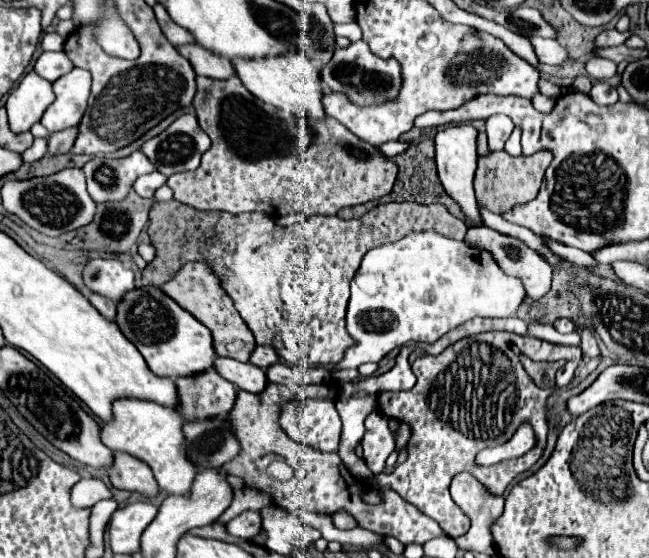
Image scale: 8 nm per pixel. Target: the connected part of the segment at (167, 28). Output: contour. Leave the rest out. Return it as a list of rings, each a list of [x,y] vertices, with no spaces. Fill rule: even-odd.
[[[156,3],[156,5],[154,5],[154,13],[156,13],[156,21],[158,21],[160,27],[162,27],[162,33],[168,37],[168,41],[170,41],[174,47],[178,47],[180,43],[192,43],[192,41],[194,41],[192,35],[190,35],[184,27],[176,25],[176,23],[170,19],[170,15],[168,15],[166,9],[164,9],[164,5]]]

